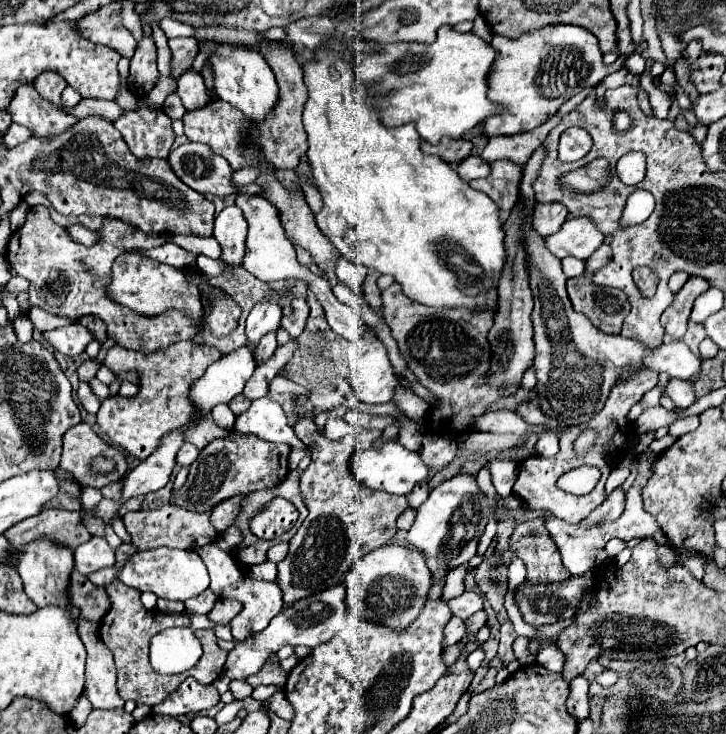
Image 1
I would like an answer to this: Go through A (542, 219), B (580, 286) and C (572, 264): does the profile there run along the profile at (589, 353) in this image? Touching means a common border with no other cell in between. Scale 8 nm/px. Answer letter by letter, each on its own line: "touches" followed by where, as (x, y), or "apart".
A: touches (536, 231)
B: touches (585, 314)
C: touches (562, 269)

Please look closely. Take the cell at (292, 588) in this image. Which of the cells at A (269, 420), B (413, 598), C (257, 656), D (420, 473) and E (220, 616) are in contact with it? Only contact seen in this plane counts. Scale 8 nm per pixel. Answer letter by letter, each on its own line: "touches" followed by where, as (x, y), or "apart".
A: touches (298, 436)
B: touches (365, 554)
C: touches (313, 594)
D: touches (365, 486)
E: apart

